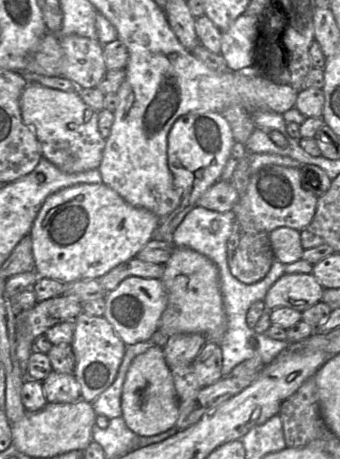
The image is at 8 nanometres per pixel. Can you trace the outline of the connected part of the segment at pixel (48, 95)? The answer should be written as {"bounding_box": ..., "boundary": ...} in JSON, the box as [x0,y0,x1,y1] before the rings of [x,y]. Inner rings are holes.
{"bounding_box":[20,82,106,174],"boundary":[[[28,82],[20,98],[20,108],[23,121],[33,130],[39,142],[43,158],[68,174],[99,168],[106,144],[106,139],[101,136],[98,128],[99,111],[85,104],[77,91],[65,92]]]}

